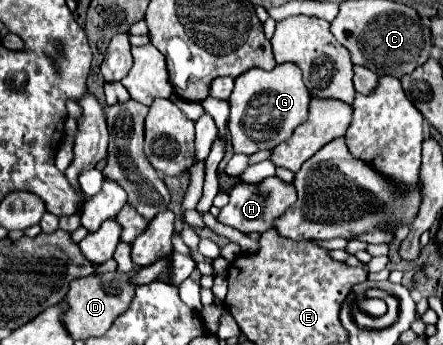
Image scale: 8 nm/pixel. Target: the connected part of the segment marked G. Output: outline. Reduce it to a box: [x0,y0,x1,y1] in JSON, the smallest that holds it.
[229,64,311,154]

